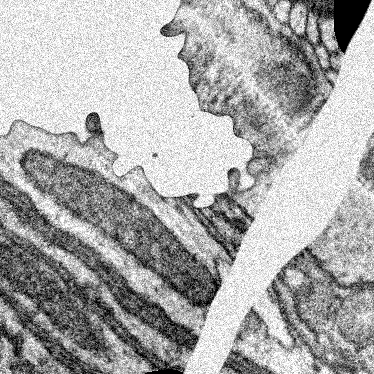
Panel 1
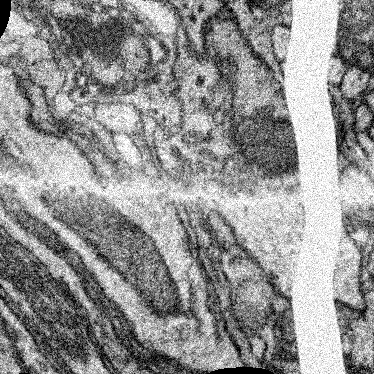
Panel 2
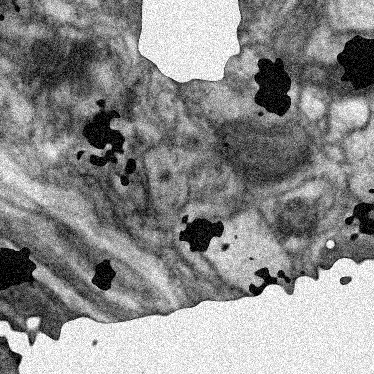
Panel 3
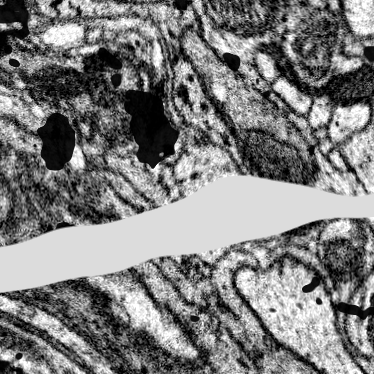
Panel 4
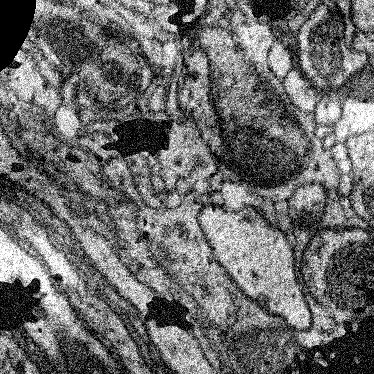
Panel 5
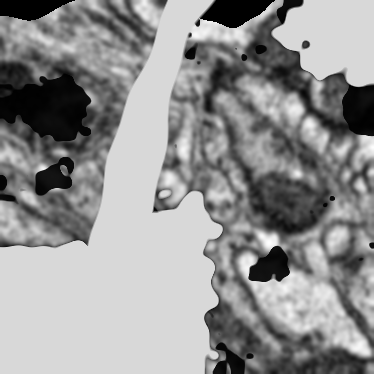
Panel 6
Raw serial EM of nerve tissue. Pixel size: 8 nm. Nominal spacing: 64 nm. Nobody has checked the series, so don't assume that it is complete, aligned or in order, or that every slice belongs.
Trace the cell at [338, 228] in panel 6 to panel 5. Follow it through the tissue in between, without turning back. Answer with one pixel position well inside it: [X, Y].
[305, 207]

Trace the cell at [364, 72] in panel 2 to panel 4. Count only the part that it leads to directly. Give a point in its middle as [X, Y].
[318, 116]

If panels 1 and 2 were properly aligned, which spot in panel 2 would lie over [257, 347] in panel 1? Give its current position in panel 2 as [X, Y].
[186, 356]

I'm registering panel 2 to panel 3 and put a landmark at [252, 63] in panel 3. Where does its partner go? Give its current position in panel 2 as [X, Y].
[277, 47]

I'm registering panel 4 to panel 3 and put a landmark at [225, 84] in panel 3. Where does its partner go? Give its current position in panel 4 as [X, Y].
[250, 84]

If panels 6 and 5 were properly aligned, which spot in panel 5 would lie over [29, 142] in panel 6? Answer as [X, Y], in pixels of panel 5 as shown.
[62, 84]

